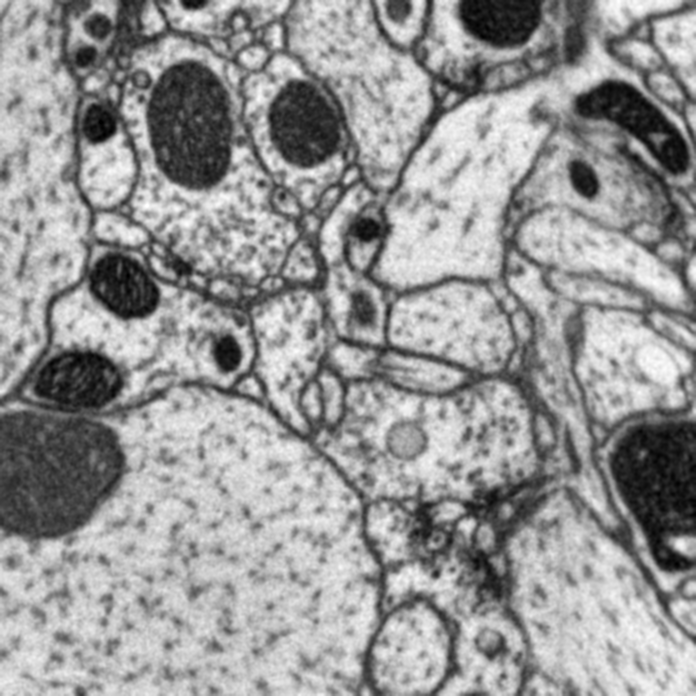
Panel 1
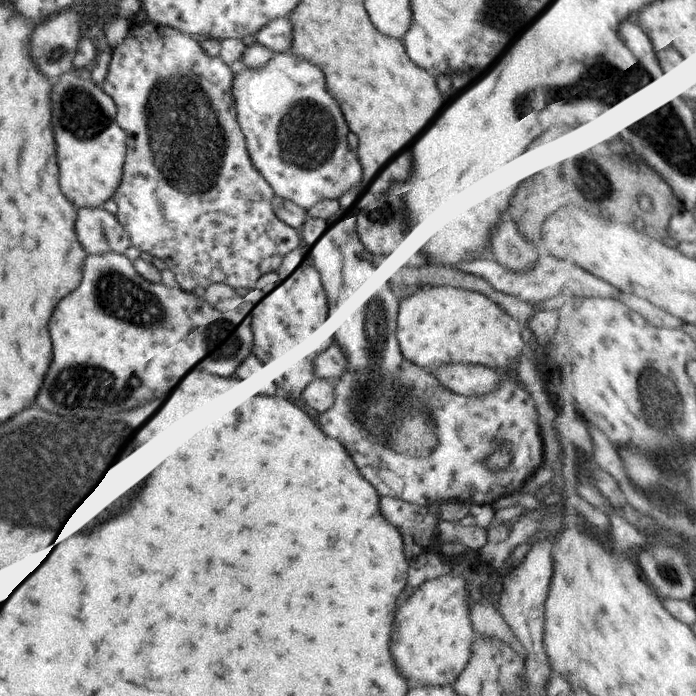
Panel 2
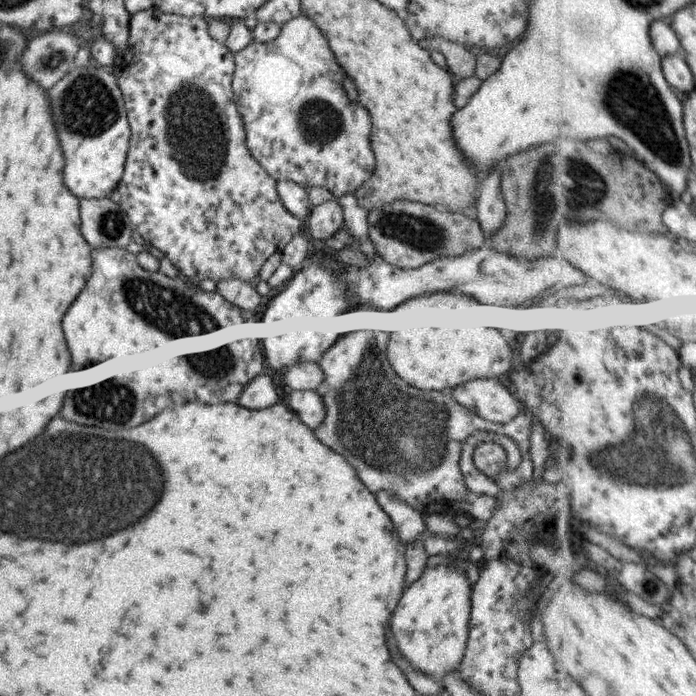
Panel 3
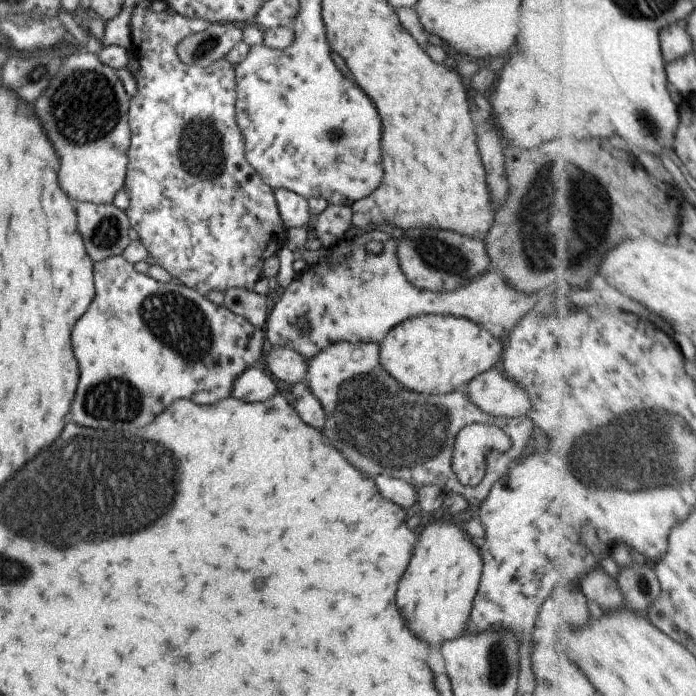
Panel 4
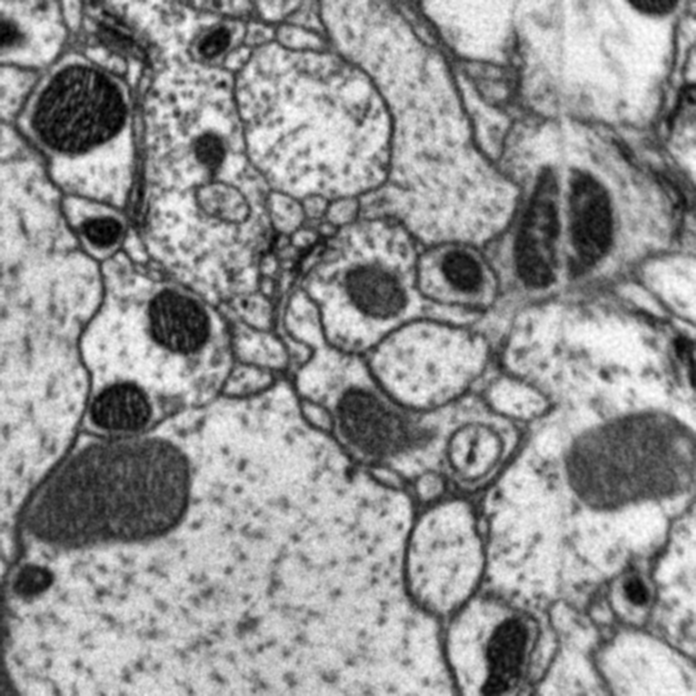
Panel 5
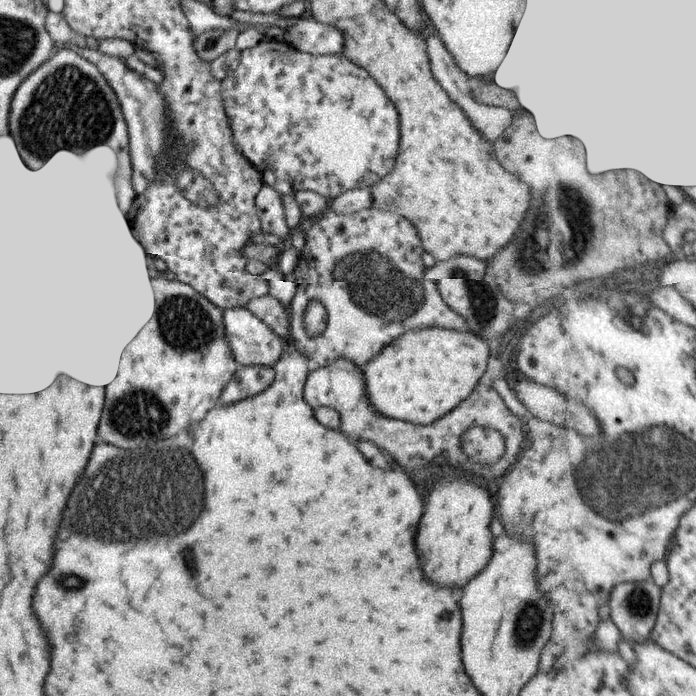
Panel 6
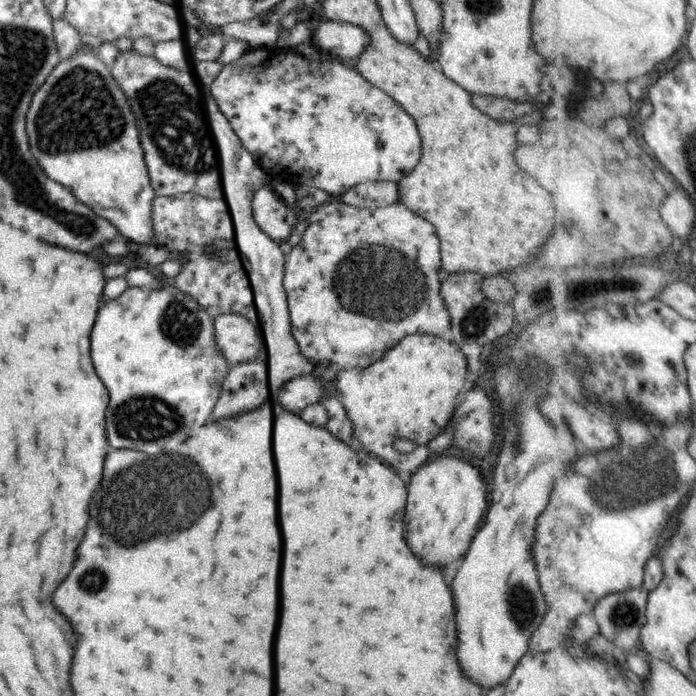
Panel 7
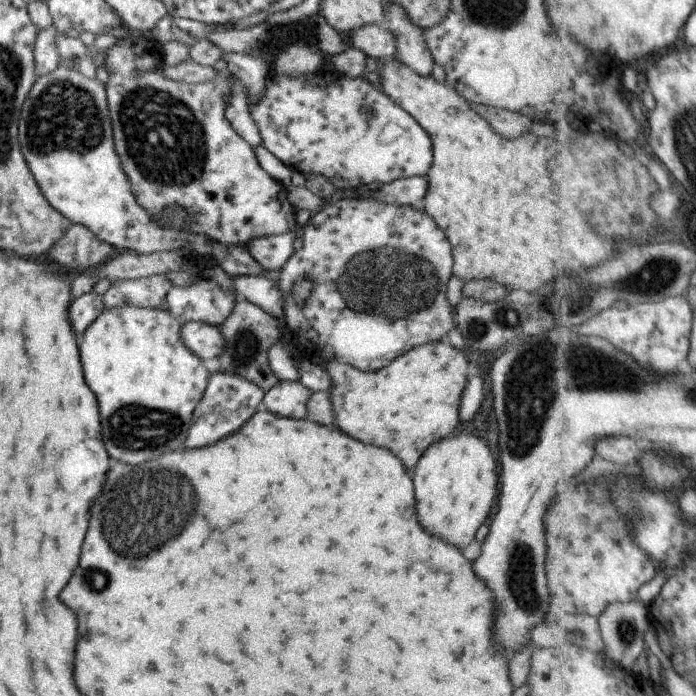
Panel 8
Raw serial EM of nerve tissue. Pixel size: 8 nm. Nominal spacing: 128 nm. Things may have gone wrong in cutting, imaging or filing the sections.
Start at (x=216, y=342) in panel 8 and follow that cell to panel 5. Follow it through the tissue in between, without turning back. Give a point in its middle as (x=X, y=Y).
(x=264, y=349)

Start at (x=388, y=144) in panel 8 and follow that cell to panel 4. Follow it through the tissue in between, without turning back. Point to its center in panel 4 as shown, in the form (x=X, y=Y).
(x=307, y=129)

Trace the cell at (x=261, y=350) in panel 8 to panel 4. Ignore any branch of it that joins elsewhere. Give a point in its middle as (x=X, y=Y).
(x=248, y=304)

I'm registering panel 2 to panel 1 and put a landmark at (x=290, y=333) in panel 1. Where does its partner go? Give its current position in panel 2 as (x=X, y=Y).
(x=290, y=319)

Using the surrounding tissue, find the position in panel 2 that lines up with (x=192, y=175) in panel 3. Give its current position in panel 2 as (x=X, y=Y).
(x=185, y=185)

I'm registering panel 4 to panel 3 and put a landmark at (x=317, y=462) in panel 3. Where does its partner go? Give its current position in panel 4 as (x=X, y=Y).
(x=316, y=455)

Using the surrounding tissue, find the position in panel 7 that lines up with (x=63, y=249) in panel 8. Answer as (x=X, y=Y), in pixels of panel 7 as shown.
(x=71, y=248)

